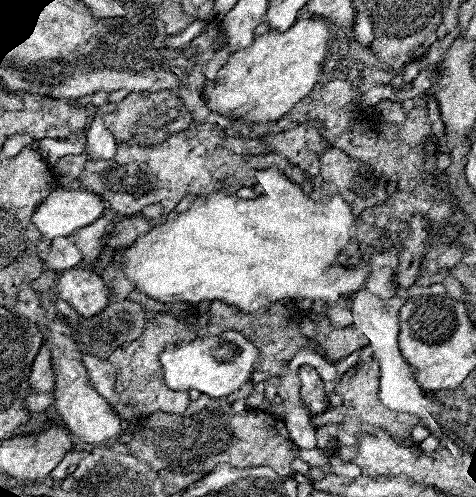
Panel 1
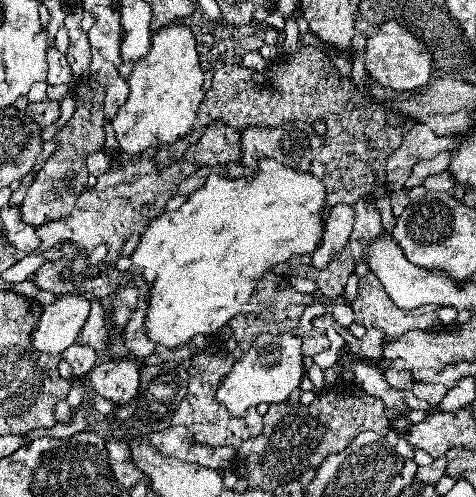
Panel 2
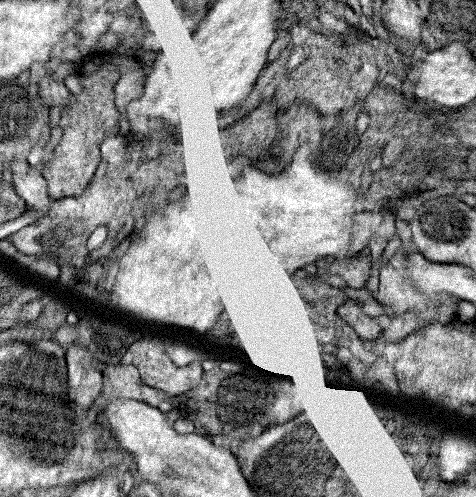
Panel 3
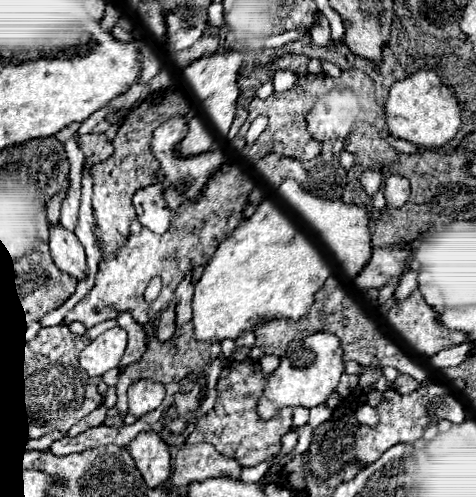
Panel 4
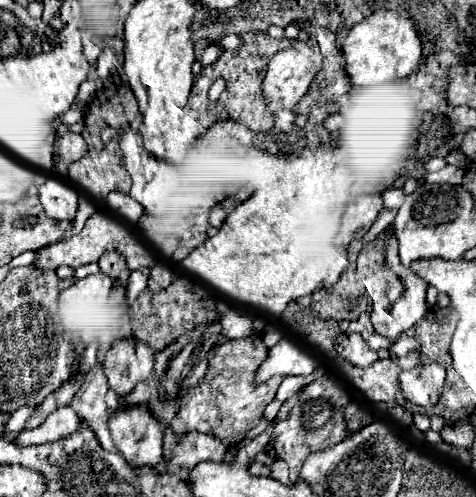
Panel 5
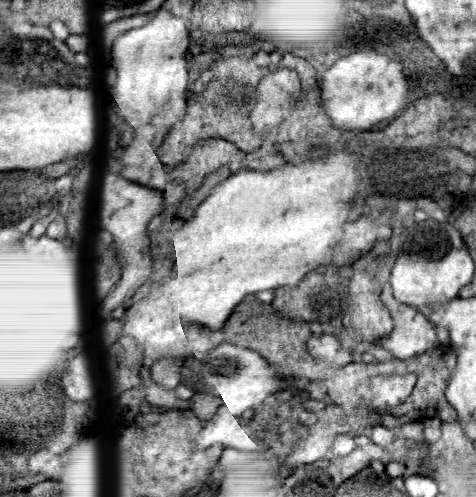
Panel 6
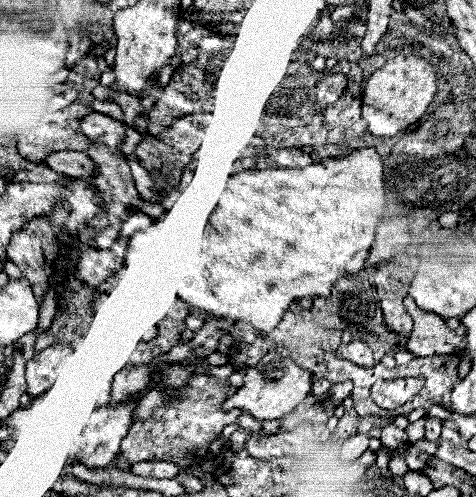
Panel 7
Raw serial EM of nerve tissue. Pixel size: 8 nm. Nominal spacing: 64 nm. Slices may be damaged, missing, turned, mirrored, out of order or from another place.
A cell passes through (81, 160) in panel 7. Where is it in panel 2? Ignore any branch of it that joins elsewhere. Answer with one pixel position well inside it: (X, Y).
(98, 163)

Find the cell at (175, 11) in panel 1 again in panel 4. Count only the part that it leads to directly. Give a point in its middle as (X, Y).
(96, 148)

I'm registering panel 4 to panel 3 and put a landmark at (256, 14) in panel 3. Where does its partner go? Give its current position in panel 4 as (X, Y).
(215, 98)

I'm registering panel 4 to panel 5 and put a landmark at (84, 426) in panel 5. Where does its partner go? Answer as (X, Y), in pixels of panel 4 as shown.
(111, 441)

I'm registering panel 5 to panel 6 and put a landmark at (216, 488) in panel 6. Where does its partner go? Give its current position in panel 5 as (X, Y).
(271, 418)

